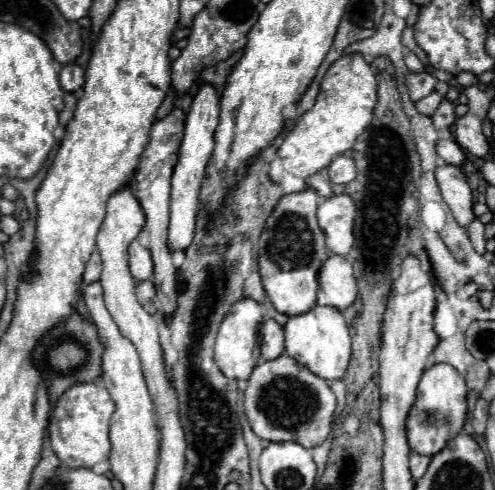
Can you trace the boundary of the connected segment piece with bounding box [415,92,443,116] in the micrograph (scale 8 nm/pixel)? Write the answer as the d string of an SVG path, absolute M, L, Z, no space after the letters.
M431 92L429 96L421 98L421 100L415 104L415 108L417 108L421 114L431 116L431 114L437 110L437 106L439 106L439 102L441 102L441 100L443 100L443 98L441 98L437 92Z

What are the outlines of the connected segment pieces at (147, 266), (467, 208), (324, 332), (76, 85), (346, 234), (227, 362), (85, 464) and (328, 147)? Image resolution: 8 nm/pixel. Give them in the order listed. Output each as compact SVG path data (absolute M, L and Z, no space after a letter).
M133 240L129 246L129 270L137 282L149 280L153 276L151 252L145 246L141 246L139 240Z
M445 164L445 166L439 166L435 170L435 178L437 178L437 184L441 188L443 200L451 208L455 220L465 228L475 218L475 214L473 214L471 188L467 184L463 170L459 166Z
M315 306L305 314L291 316L285 324L285 352L323 380L341 380L352 357L352 339L343 314L331 306Z
M67 64L67 66L63 66L59 80L61 80L61 86L65 92L75 92L85 84L85 70L77 64Z
M347 194L331 196L319 204L317 220L319 228L325 232L327 248L337 256L345 256L355 242L355 202Z
M245 298L239 300L237 304L233 304L233 308L229 310L229 316L225 316L225 320L219 326L217 332L217 340L215 340L215 364L221 368L221 372L227 378L233 380L247 380L249 374L253 372L253 368L259 364L259 326L263 322L263 312L259 302Z
M77 382L65 390L49 418L49 442L57 458L69 468L93 468L105 460L111 450L109 442L109 420L115 410L109 392L95 382Z
M361 54L341 56L327 70L315 106L297 120L291 132L285 134L283 144L271 162L271 180L287 188L287 194L300 191L305 187L306 178L327 168L335 156L353 148L355 140L371 126L375 102L377 82L371 66Z

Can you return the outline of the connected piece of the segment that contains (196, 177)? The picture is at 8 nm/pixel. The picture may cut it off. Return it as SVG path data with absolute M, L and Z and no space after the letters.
M201 84L193 98L185 120L185 136L179 148L179 162L171 178L171 222L169 222L169 248L187 248L195 236L195 220L199 212L199 190L205 178L207 162L213 154L213 134L219 124L219 96L211 84Z

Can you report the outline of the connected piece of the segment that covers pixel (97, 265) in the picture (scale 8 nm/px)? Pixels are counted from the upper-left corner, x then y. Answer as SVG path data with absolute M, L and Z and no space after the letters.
M93 252L89 262L87 262L87 268L85 268L85 274L83 274L83 282L85 284L91 284L91 282L97 282L101 276L101 258L99 258L99 252Z

